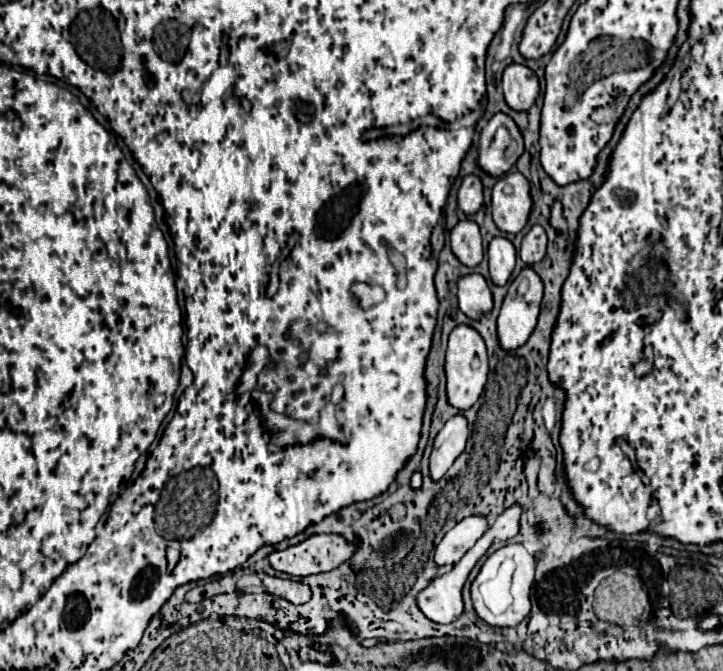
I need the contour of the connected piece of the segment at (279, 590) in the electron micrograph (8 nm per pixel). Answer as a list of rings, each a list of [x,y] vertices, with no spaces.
[[[237,571],[237,589],[247,591],[247,593],[271,593],[275,597],[291,601],[293,605],[307,603],[311,597],[311,589],[307,585],[303,585],[301,581],[269,577],[267,573],[257,573],[257,581],[255,581],[255,575],[253,575],[253,579],[247,579],[243,573]]]

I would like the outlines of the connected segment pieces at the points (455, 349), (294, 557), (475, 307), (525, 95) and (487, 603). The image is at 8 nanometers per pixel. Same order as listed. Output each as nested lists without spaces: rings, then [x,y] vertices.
[[[457,325],[449,335],[449,347],[447,347],[447,361],[445,361],[445,373],[447,373],[447,397],[449,403],[461,411],[469,409],[479,395],[483,393],[483,387],[487,383],[489,373],[489,361],[487,361],[487,349],[483,343],[483,337],[469,325]]]
[[[335,533],[313,535],[307,541],[287,547],[285,551],[275,551],[269,555],[273,569],[283,571],[287,575],[315,575],[323,571],[333,571],[335,567],[349,561],[359,543],[355,539],[347,539]]]
[[[479,273],[465,275],[465,277],[461,277],[457,287],[459,287],[459,293],[457,293],[459,309],[467,317],[479,319],[493,309],[493,295],[491,295],[491,289],[483,275],[479,275]]]
[[[511,63],[503,71],[505,101],[515,111],[529,109],[539,95],[539,77],[525,65]]]
[[[519,543],[505,545],[489,555],[487,563],[481,567],[477,579],[471,585],[471,597],[477,615],[493,627],[515,627],[531,611],[531,585],[535,573],[535,557]]]

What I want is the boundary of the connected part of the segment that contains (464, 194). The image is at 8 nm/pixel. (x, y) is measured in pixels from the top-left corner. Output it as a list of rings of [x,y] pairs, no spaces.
[[[467,175],[459,187],[459,209],[465,215],[479,211],[483,203],[483,183],[477,175]]]

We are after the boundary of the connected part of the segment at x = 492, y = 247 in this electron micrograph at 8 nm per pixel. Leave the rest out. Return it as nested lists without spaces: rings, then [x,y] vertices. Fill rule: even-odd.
[[[495,237],[489,243],[487,259],[489,259],[489,273],[495,285],[505,285],[513,273],[517,251],[513,243],[505,237]]]

